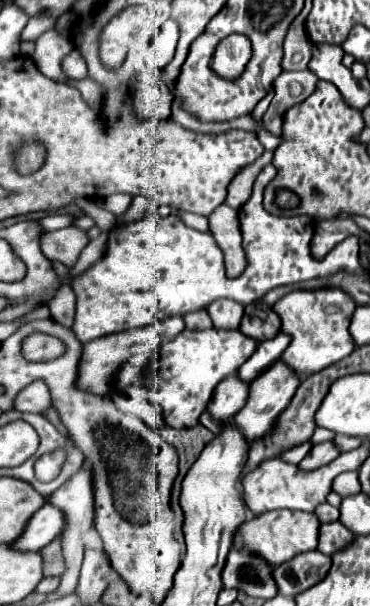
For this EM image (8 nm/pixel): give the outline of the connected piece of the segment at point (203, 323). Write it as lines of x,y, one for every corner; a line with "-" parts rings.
197,310
197,312
189,312
183,316
185,320
185,328
187,330
205,330
205,328
211,328
211,318
207,314
207,310

